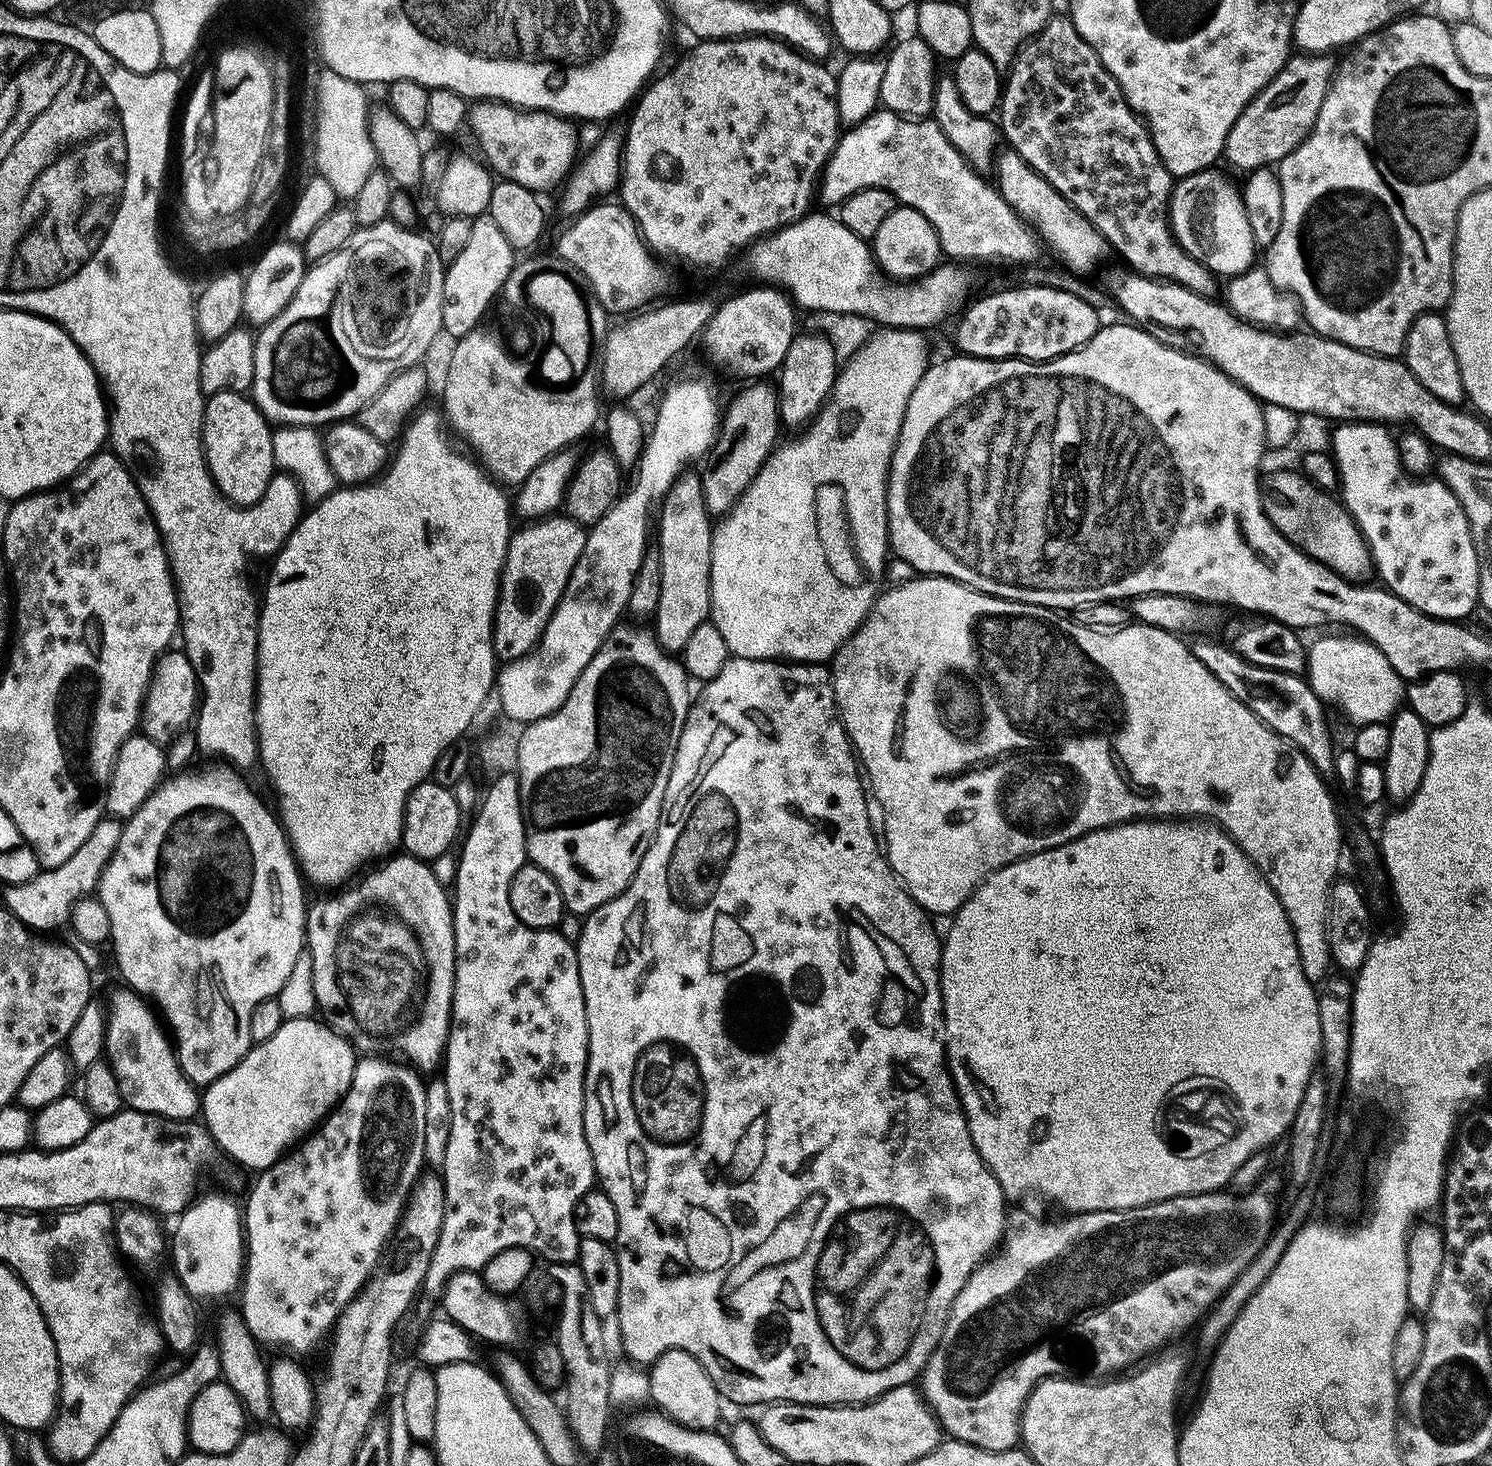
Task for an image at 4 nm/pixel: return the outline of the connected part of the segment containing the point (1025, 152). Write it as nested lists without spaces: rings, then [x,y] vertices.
[[[1057,15],[1044,29],[1021,49],[1015,65],[1007,73],[1004,94],[998,109],[1002,136],[1066,202],[1070,202],[1104,235],[1109,245],[1128,259],[1133,273],[1150,276],[1154,280],[1167,280],[1189,288],[1191,292],[1212,294],[1217,277],[1199,264],[1176,241],[1170,225],[1170,197],[1174,177],[1162,162],[1143,120],[1124,100],[1122,86],[1102,66],[1102,58],[1078,34],[1074,22],[1067,15]]]

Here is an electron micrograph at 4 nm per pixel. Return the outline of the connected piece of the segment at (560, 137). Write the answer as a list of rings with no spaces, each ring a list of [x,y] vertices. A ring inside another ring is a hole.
[[[476,102],[471,105],[467,123],[470,128],[472,124],[472,132],[476,135],[485,158],[488,159],[487,167],[501,181],[517,183],[528,191],[543,194],[556,187],[559,189],[568,180],[577,163],[576,151],[580,148],[580,136],[576,133],[577,125],[563,116],[552,116],[549,112],[526,112],[495,102]]]

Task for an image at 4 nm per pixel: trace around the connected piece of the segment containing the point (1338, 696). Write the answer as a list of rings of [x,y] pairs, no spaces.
[[[1330,636],[1310,644],[1306,652],[1307,681],[1323,703],[1340,706],[1356,726],[1389,723],[1405,703],[1406,682],[1377,647],[1361,637],[1351,637]]]

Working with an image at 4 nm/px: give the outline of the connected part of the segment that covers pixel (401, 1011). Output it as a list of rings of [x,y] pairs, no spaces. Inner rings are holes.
[[[396,854],[391,858],[383,861],[379,865],[380,872],[372,872],[369,871],[367,875],[368,877],[365,880],[357,879],[355,883],[351,886],[345,887],[343,889],[344,896],[336,896],[340,894],[328,894],[325,900],[320,900],[311,905],[308,909],[308,931],[306,933],[306,951],[313,956],[314,968],[313,968],[313,982],[314,982],[314,994],[316,995],[316,1007],[318,1009],[319,1015],[323,1017],[326,1021],[327,1027],[331,1028],[333,1032],[336,1033],[337,1036],[344,1037],[345,1040],[348,1041],[349,1044],[352,1045],[353,1048],[356,1049],[357,1053],[360,1054],[388,1054],[388,1051],[391,1050],[392,1047],[396,1044],[396,1052],[401,1061],[407,1062],[415,1071],[421,1074],[427,1074],[427,1072],[432,1072],[441,1067],[445,1063],[446,1053],[448,1051],[448,1036],[452,1032],[452,1003],[454,1002],[454,990],[456,989],[456,918],[454,915],[454,904],[450,899],[449,893],[448,896],[444,893],[444,888],[440,885],[440,880],[435,876],[434,873],[431,872],[429,865],[422,860],[415,860],[410,855],[407,854]]]

